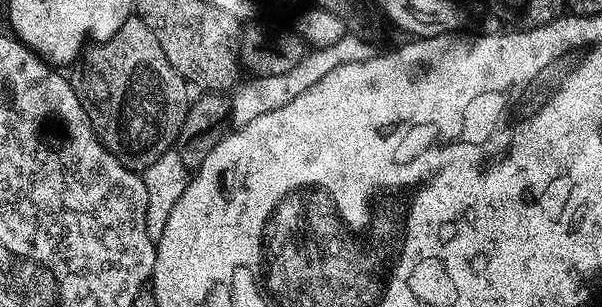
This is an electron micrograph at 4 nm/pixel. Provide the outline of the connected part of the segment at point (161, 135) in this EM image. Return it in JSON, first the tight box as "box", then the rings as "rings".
{"box":[77,17,189,173],"rings":[[[138,17],[129,18],[125,21],[125,25],[121,25],[121,29],[117,29],[117,33],[113,33],[113,37],[92,42],[82,52],[77,63],[78,67],[79,83],[77,79],[77,90],[81,105],[85,109],[85,113],[89,117],[99,140],[105,145],[105,149],[109,149],[109,153],[113,153],[113,157],[117,157],[117,161],[121,161],[121,165],[125,165],[131,171],[141,173],[146,167],[153,165],[153,161],[157,161],[157,157],[161,157],[166,151],[170,151],[176,146],[175,138],[180,138],[183,122],[187,119],[187,108],[189,106],[187,90],[189,90],[189,84],[182,75],[177,73],[177,69],[173,69],[173,65],[169,65],[169,57],[165,57],[165,53],[161,50],[161,44],[158,43],[157,37],[153,34],[153,29],[149,29],[149,25],[145,25],[145,21],[141,21]]]}

